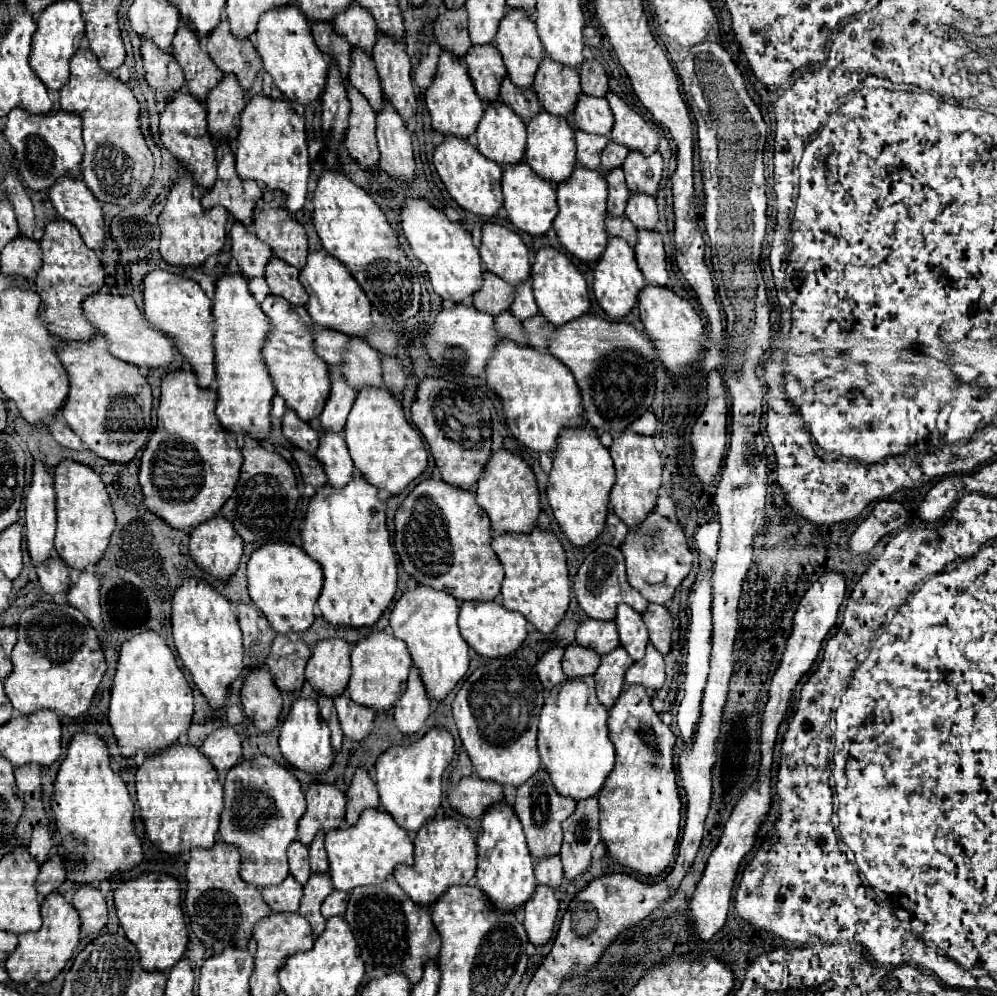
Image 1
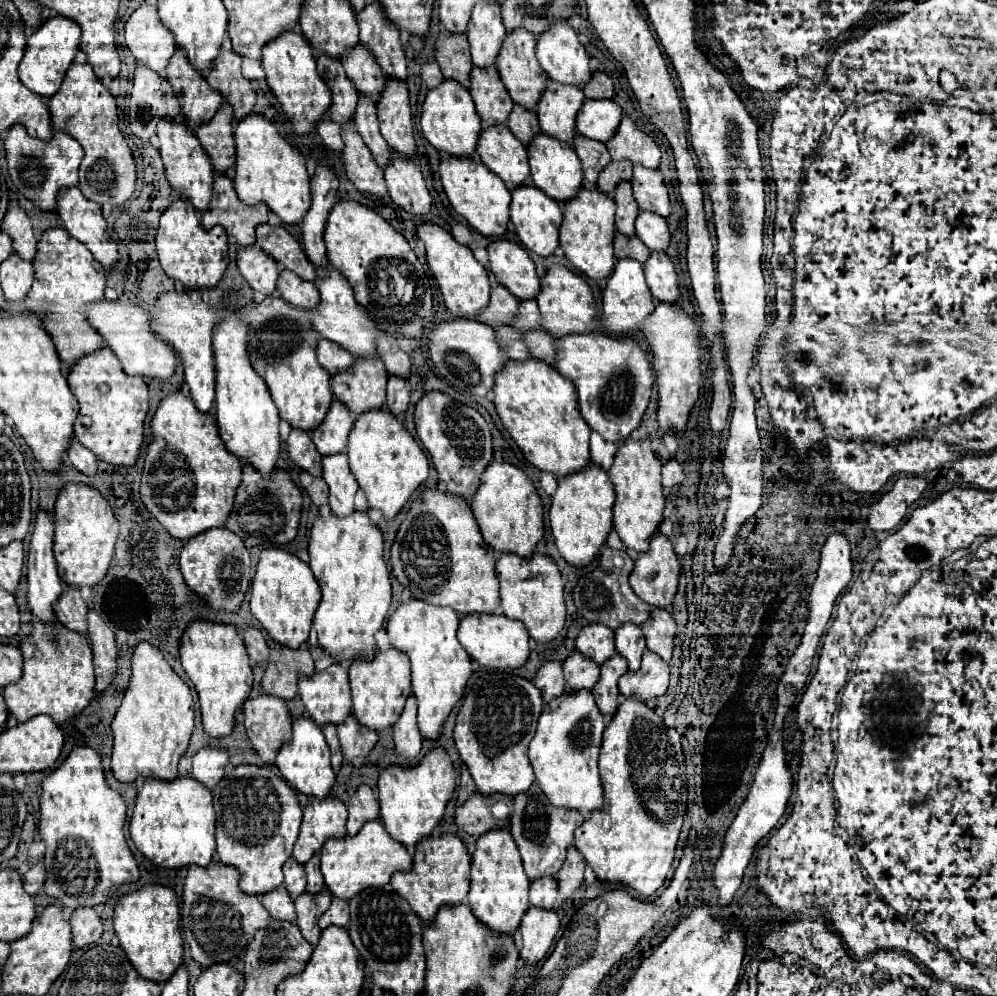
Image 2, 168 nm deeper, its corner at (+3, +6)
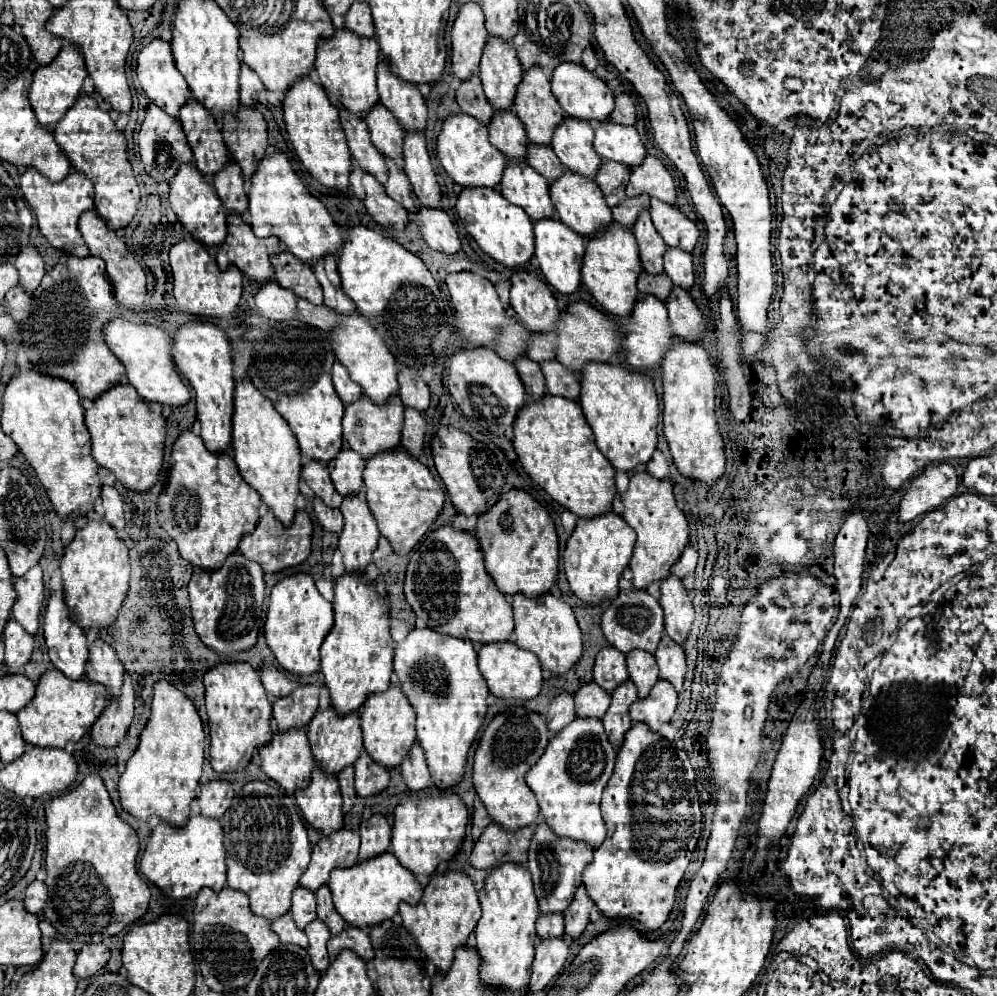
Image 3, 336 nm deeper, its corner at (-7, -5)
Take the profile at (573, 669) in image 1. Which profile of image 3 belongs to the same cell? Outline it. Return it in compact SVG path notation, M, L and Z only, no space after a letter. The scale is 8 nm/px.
M587 682L575 692L575 712L581 718L587 718L587 716L601 718L607 712L609 702L611 702L609 692L605 692L595 682Z

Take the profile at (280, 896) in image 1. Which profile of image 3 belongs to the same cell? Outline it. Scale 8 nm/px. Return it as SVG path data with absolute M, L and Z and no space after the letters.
M283 914L277 920L271 922L271 928L279 934L283 944L299 944L299 946L307 946L307 936L303 930L299 930L291 918L291 914Z

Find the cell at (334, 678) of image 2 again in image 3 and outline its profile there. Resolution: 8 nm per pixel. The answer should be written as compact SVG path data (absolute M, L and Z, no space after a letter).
M333 706L325 708L325 710L317 710L317 714L313 716L313 720L309 722L309 744L313 750L313 756L317 760L317 764L331 774L337 774L341 768L345 768L347 764L353 764L359 756L359 752L363 750L363 738L361 738L361 720L359 714L353 710L347 714L339 714Z

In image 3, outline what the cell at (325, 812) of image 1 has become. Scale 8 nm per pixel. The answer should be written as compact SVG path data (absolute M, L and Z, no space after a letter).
M337 830L329 836L321 836L313 846L311 862L305 874L301 876L301 886L317 890L327 884L329 872L333 868L347 868L357 862L359 854L359 832L355 830Z

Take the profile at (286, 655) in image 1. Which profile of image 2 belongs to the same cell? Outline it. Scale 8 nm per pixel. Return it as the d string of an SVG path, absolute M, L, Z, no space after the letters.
M307 647L285 651L281 661L267 665L261 687L265 695L273 695L287 701L297 695L299 677L309 677L313 673L315 673L315 667Z

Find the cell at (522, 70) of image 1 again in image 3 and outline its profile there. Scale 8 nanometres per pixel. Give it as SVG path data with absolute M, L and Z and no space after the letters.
M539 64L523 72L513 100L515 114L523 122L527 136L535 144L549 144L555 126L563 120L565 112L555 100L547 72Z

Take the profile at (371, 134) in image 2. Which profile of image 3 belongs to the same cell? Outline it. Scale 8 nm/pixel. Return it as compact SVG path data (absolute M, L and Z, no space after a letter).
M385 156L385 164L387 164L387 172L389 172L389 178L387 178L387 182L385 182L387 194L389 194L393 200L397 200L401 206L405 206L407 210L417 208L417 206L419 206L419 200L417 200L417 196L413 194L413 188L411 188L411 184L409 184L407 176L403 174L403 170L399 170L397 164L395 164L391 158L387 158L387 156Z

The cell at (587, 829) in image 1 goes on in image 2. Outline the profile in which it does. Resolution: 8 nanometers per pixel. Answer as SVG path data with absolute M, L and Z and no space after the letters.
M571 847L561 871L557 873L557 885L559 885L559 899L561 901L569 901L573 891L583 885L583 871L585 871L585 861L583 861L581 853L575 847Z

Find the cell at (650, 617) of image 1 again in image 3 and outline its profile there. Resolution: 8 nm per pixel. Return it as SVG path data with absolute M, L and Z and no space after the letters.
M665 634L655 650L655 658L659 666L659 678L669 680L677 690L681 690L685 670L687 670L683 646Z

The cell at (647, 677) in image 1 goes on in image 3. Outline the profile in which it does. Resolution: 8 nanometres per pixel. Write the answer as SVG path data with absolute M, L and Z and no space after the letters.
M657 680L647 698L639 698L631 704L633 722L645 722L651 730L659 730L663 722L669 722L677 706L677 690L667 680Z

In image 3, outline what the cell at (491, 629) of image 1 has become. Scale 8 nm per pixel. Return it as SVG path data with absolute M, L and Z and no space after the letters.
M491 642L491 644L483 644L477 656L479 656L479 670L489 684L489 690L495 696L535 698L539 694L543 686L543 668L533 652L523 650L513 642Z

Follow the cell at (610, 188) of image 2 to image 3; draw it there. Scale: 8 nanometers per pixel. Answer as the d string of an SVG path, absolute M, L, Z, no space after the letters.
M639 194L635 198L625 198L621 204L611 208L613 210L613 220L623 224L625 228L631 228L631 224L637 220L637 216L643 208L649 208L647 194Z

